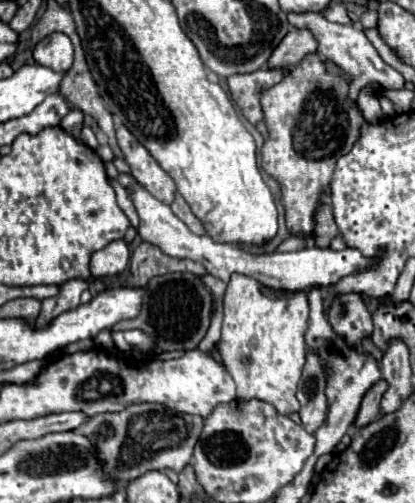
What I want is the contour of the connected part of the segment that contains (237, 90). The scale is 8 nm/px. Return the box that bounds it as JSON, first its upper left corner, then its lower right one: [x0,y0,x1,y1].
[228,67,288,125]

